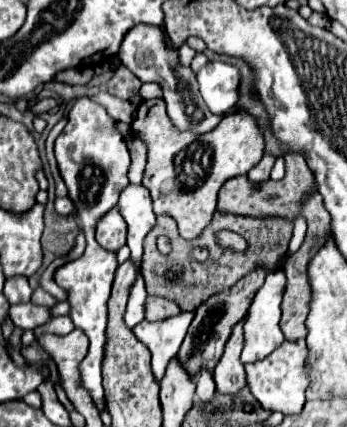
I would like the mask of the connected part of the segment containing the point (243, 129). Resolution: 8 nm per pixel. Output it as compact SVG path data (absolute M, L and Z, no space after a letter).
M151 99L137 105L131 129L149 147L143 185L151 193L153 209L157 215L171 215L179 225L181 237L187 241L197 239L211 223L221 185L227 179L245 175L251 167L255 167L265 149L265 139L257 119L247 111L227 115L221 119L215 131L197 135L173 127L165 113L163 99Z

